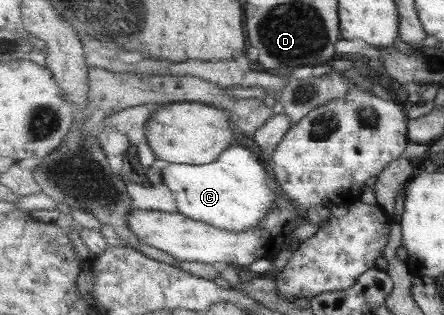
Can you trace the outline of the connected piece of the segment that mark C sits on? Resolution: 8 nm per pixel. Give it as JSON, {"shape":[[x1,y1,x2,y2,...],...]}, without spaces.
{"shape":[[241,145,230,146,213,164,170,164,162,172,163,180,177,197,179,213,193,220,203,221,211,226,231,232,245,232,262,226,264,218,278,204,279,190,275,188,270,170,265,170,261,158]]}

